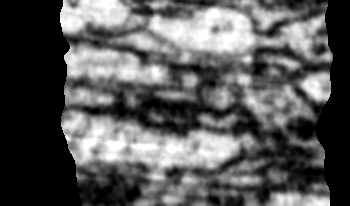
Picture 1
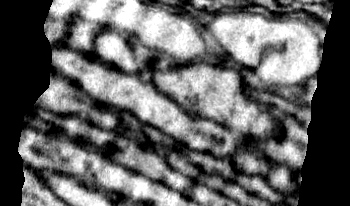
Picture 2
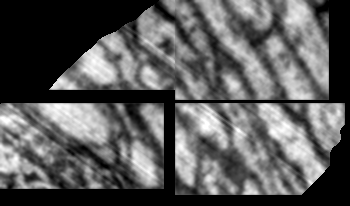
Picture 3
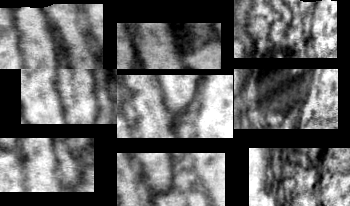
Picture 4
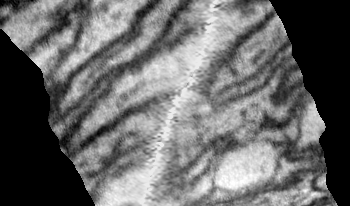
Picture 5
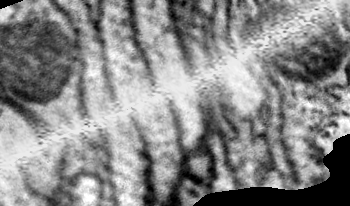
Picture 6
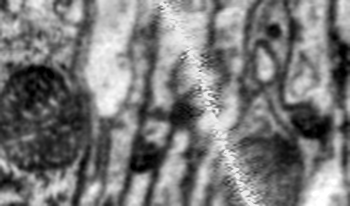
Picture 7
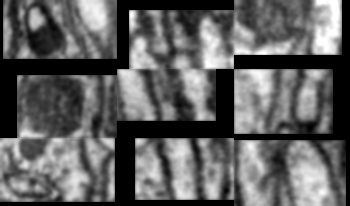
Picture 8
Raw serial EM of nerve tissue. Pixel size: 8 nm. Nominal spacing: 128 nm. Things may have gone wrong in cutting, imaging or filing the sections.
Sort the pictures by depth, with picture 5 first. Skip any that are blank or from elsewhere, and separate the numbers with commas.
5, 3, 2, 4, 1, 8, 6, 7

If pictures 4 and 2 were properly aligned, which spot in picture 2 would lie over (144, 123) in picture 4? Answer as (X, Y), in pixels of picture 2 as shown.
(175, 120)

